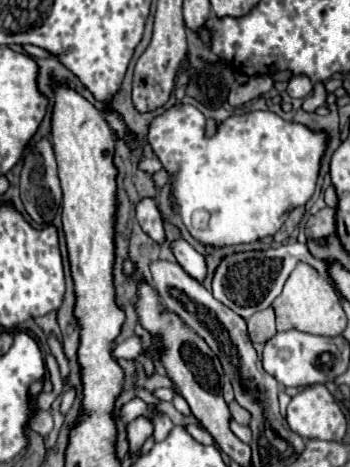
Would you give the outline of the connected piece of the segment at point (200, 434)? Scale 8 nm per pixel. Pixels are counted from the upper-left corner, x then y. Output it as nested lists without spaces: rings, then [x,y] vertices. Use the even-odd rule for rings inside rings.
[[[189,424],[186,429],[189,434],[201,444],[210,445],[215,443],[213,437],[203,428],[199,428],[194,424]]]

